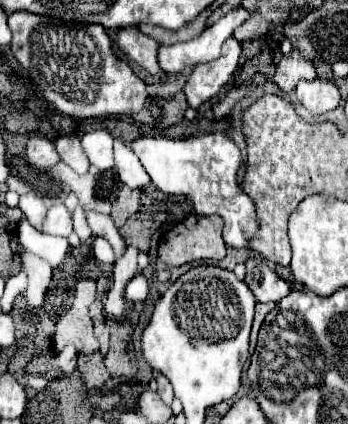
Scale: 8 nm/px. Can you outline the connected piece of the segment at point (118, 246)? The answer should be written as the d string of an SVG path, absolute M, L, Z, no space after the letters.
M86 210L86 220L88 220L94 236L104 236L106 240L110 240L110 244L112 244L112 248L114 248L114 252L116 252L116 258L122 256L126 244L124 244L124 240L120 238L118 228L114 226L114 220L112 220L110 216L98 214L98 212L94 212L94 210Z

